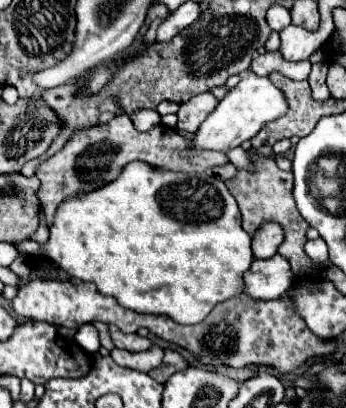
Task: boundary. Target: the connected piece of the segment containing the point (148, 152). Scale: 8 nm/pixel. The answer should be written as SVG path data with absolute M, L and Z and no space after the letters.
M117 114L113 120L105 124L75 132L59 152L55 152L35 170L35 176L41 182L37 198L43 208L47 228L53 224L55 212L61 202L79 194L87 194L95 188L101 188L117 180L121 170L129 162L141 160L153 168L173 170L173 172L205 172L207 168L223 166L229 162L229 158L221 152L201 152L201 156L183 156L187 150L189 150L189 140L181 138L171 128L163 128L159 124L149 132L137 132L127 114Z

